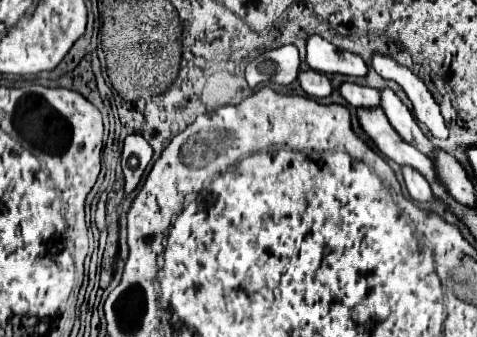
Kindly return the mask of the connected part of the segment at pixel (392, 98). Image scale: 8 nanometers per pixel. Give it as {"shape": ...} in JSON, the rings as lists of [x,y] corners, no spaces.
{"shape":[[[382,89],[380,93],[382,93],[382,109],[384,109],[390,125],[394,125],[394,129],[398,131],[398,135],[404,141],[408,141],[410,145],[414,145],[418,151],[422,151],[424,155],[436,157],[436,147],[422,133],[416,119],[408,111],[408,107],[396,97],[396,93],[390,91],[390,89]]]}

